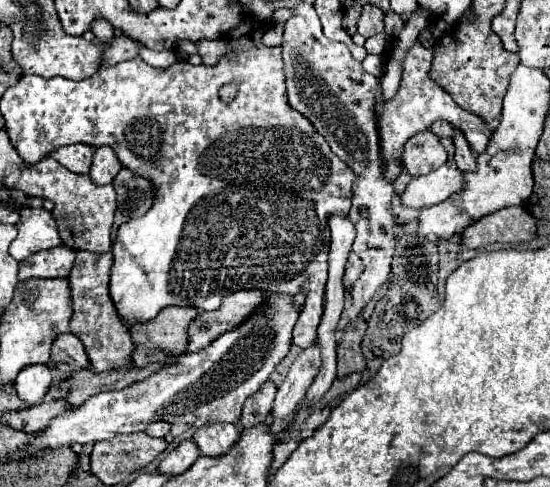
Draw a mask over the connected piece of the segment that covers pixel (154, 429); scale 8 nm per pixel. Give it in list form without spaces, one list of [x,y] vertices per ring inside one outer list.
[[[150,422],[148,426],[146,426],[146,434],[148,436],[158,436],[158,438],[162,438],[162,436],[166,436],[170,432],[170,424],[168,422]]]

